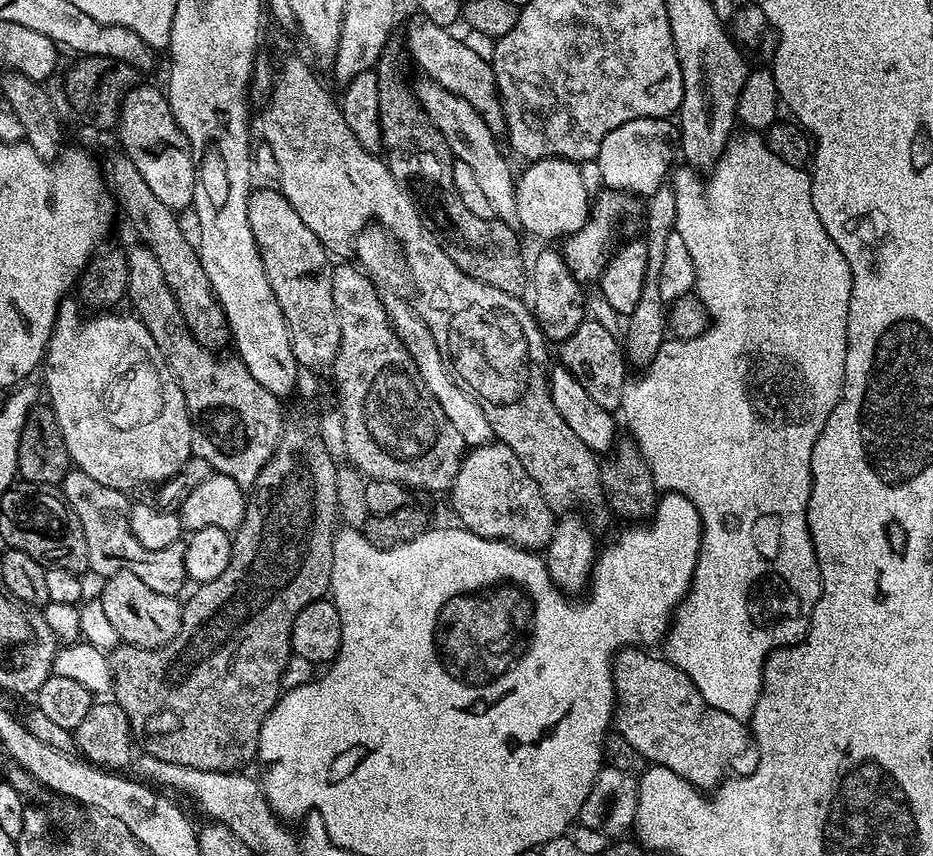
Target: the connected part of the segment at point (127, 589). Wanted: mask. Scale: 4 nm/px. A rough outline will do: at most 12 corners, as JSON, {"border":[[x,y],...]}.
{"border":[[114,572],[98,599],[123,643],[160,648],[176,636],[176,596]]}

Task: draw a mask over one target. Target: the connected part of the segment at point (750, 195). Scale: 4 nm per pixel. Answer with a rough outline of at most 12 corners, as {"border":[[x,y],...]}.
{"border":[[748,130],[677,167],[711,323],[631,439],[700,515],[666,659],[745,722],[820,601],[852,275]]}

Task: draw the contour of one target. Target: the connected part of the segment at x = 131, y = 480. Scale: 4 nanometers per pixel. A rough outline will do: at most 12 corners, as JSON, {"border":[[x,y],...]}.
{"border":[[56,311],[46,400],[102,486],[192,455],[179,382],[135,314]]}

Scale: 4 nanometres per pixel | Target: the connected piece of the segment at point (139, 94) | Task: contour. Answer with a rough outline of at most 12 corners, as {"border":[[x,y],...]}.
{"border":[[167,95],[120,103],[119,147],[158,202],[192,202],[196,162]]}

